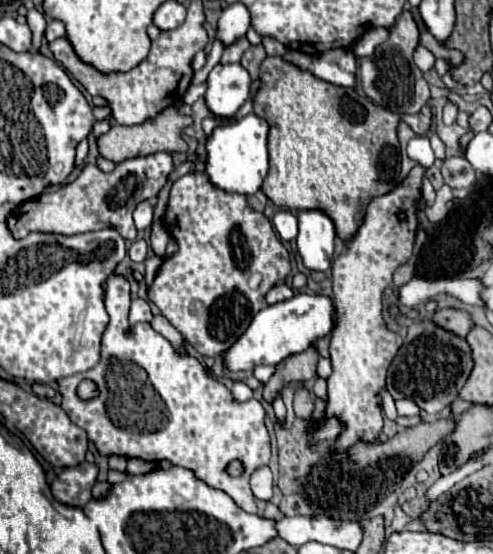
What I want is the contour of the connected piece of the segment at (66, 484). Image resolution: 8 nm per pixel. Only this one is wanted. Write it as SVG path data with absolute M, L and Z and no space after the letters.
M82 461L76 467L66 467L52 483L56 501L70 507L84 507L92 499L92 485L96 483L98 465Z

